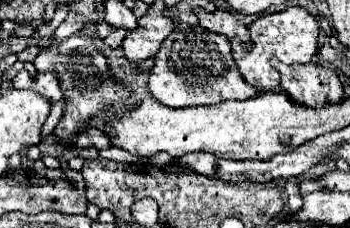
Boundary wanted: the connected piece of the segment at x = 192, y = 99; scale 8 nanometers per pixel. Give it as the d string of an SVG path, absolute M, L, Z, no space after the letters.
M176 24L170 36L162 42L158 54L154 56L148 88L160 104L170 108L206 106L226 100L248 100L260 92L258 88L244 82L232 58L230 40L224 34L190 24Z

